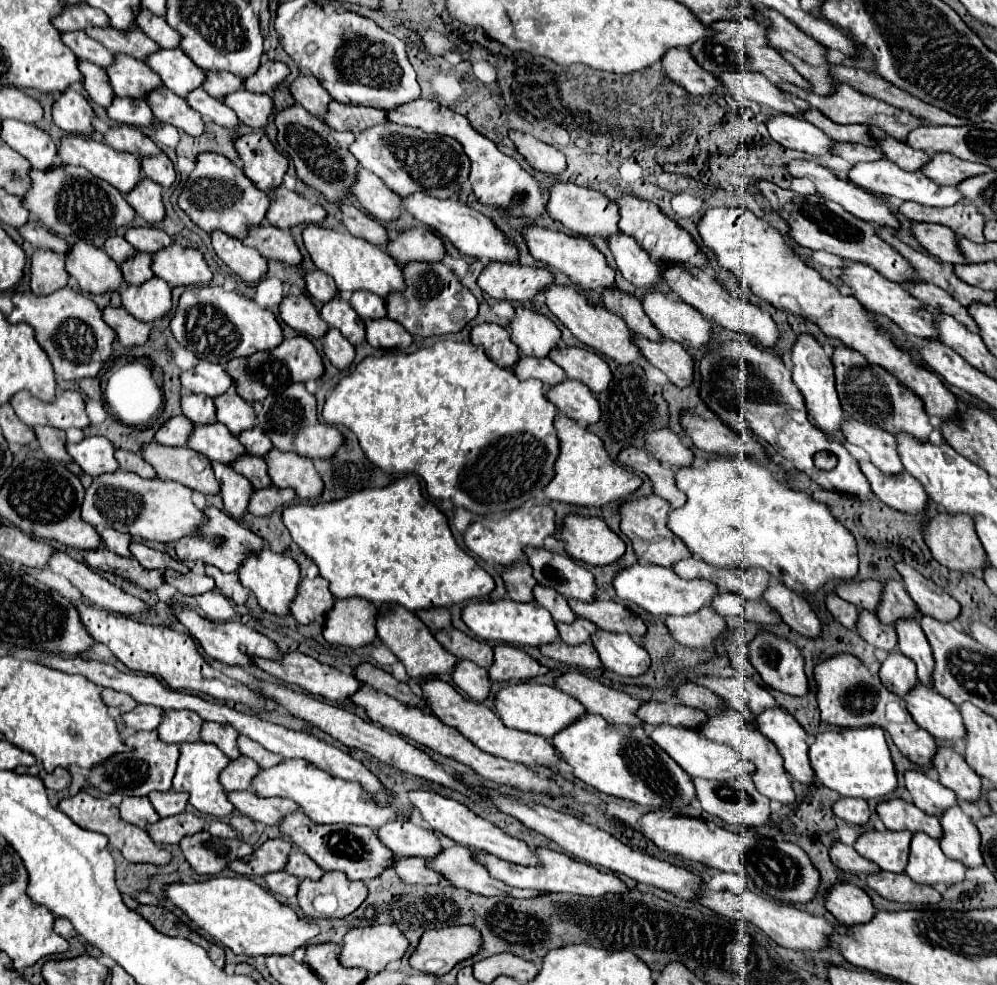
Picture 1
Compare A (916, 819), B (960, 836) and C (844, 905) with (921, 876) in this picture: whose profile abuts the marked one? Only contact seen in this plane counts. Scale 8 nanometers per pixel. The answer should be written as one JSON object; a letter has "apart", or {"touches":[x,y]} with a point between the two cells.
{"A":{"touches":[926,834]},"B":{"touches":[949,856]},"C":"apart"}

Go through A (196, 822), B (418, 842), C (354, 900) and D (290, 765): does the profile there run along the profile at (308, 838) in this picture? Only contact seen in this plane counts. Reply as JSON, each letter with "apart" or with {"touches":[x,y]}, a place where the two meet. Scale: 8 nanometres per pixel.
{"A":"apart","B":{"touches":[385,844]},"C":{"touches":[347,876]},"D":{"touches":[336,823]}}

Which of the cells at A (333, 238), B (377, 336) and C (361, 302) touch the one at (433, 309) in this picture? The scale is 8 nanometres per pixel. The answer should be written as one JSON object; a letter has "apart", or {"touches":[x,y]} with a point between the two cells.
{"A":{"touches":[403,283]},"B":{"touches":[400,324]},"C":{"touches":[384,307]}}

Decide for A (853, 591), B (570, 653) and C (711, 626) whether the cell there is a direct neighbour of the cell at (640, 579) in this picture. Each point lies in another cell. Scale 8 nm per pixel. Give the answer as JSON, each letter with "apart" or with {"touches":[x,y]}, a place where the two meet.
{"A":"apart","B":"apart","C":{"touches":[688,613]}}

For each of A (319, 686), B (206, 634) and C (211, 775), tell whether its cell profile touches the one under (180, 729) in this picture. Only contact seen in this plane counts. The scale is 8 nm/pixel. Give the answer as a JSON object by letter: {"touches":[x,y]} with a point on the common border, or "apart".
{"A":"apart","B":"apart","C":{"touches":[191,743]}}

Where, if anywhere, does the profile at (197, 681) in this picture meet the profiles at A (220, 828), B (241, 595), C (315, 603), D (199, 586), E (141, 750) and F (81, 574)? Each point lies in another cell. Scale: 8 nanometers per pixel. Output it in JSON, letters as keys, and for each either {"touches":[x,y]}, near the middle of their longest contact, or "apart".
{"A":"apart","B":"apart","C":"apart","D":"apart","E":"apart","F":{"touches":[109,610]}}

